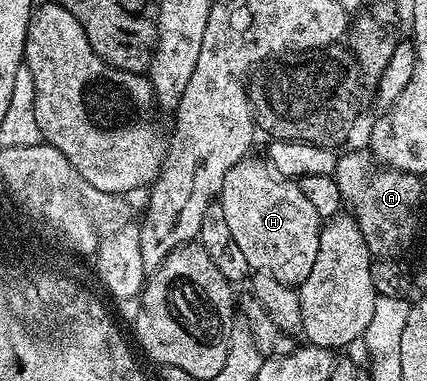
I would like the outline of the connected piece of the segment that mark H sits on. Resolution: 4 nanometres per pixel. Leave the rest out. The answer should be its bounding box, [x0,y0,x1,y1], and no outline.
[219,155,323,288]

